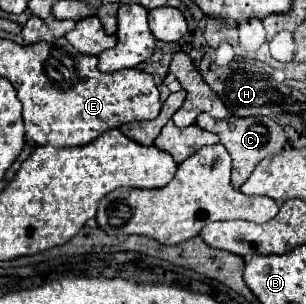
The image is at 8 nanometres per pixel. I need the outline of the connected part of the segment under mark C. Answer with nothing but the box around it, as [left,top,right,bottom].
[197,113,285,189]

